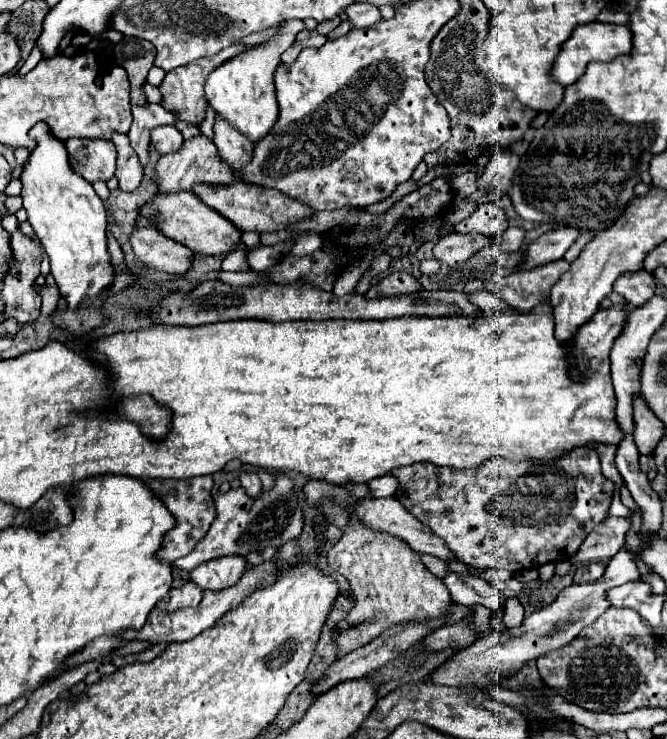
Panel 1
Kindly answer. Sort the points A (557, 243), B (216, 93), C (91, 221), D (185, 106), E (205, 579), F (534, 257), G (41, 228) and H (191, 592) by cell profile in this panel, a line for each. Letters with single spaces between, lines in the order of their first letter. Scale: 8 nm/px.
A F
B
C G
D
E
H

